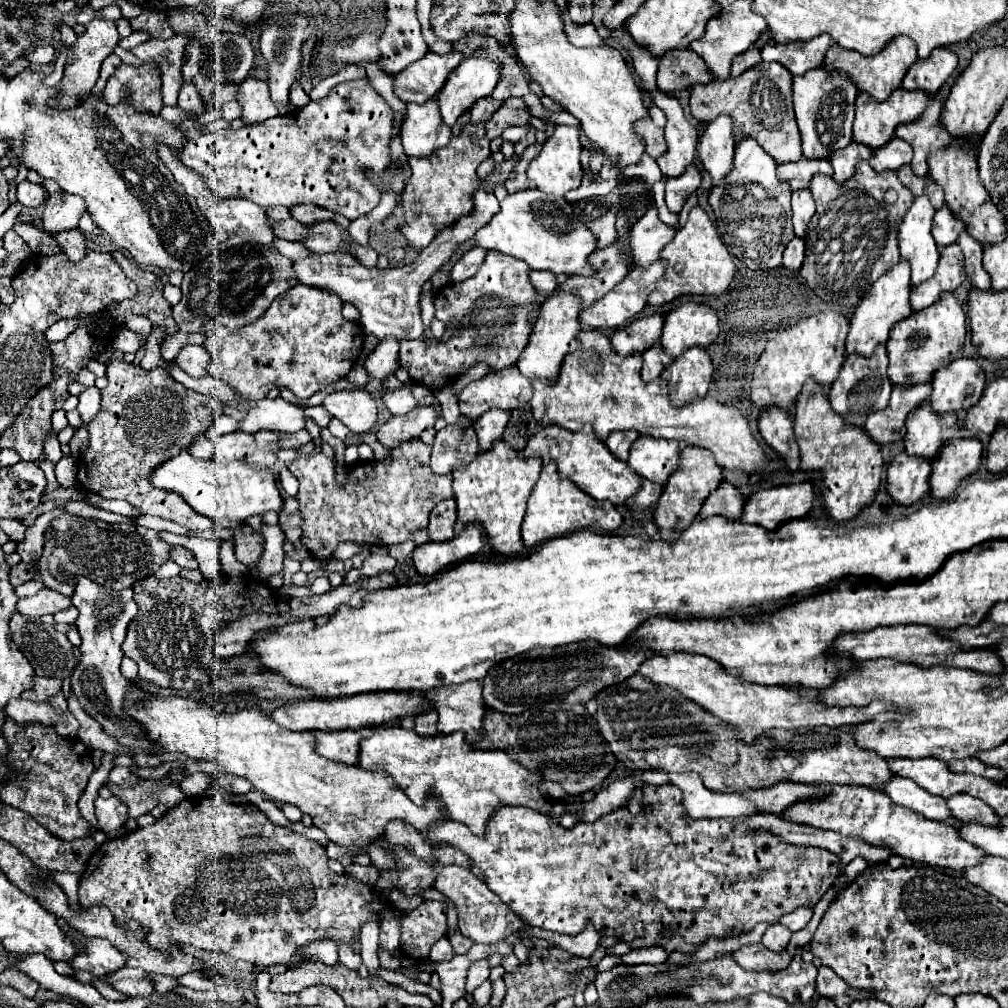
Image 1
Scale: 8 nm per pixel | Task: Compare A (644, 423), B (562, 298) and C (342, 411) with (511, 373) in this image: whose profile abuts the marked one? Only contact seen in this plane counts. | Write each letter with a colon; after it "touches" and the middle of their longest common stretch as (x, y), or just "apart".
A: touches (532, 391)
B: touches (522, 373)
C: apart

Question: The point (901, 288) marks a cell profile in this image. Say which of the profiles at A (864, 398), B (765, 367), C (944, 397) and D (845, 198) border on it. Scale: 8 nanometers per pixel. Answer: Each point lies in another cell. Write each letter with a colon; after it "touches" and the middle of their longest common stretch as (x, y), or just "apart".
A: touches (866, 355)
B: touches (847, 334)
C: apart
D: touches (873, 283)

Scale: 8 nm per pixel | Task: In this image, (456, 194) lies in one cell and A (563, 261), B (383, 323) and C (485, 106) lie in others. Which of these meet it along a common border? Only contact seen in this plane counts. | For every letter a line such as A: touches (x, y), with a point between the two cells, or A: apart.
A: apart
B: touches (455, 220)
C: touches (477, 121)

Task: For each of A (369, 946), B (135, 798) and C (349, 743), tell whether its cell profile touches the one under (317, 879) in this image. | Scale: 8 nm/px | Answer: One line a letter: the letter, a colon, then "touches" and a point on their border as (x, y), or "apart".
A: touches (361, 928)
B: touches (178, 803)
C: apart

